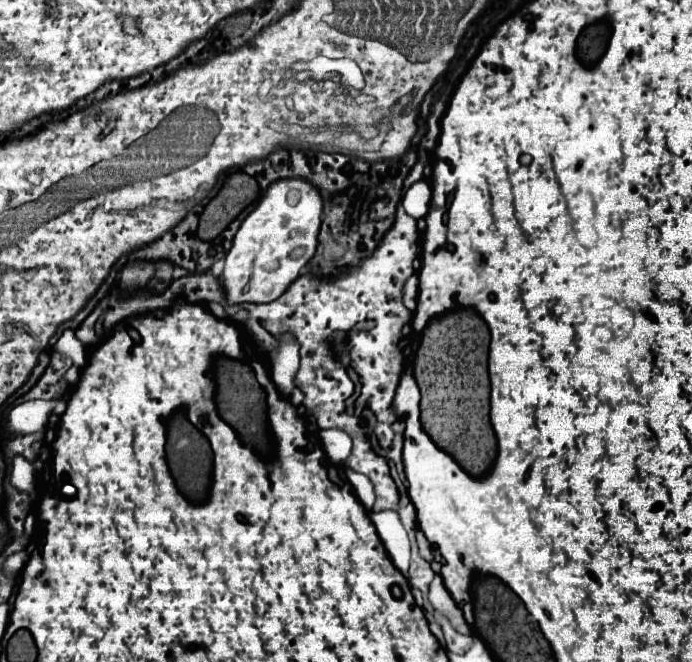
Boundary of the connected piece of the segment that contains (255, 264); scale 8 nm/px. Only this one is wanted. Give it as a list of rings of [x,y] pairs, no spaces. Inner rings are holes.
[[[304,179],[272,183],[238,229],[220,277],[228,305],[270,303],[306,269],[316,253],[322,223],[322,199]]]

